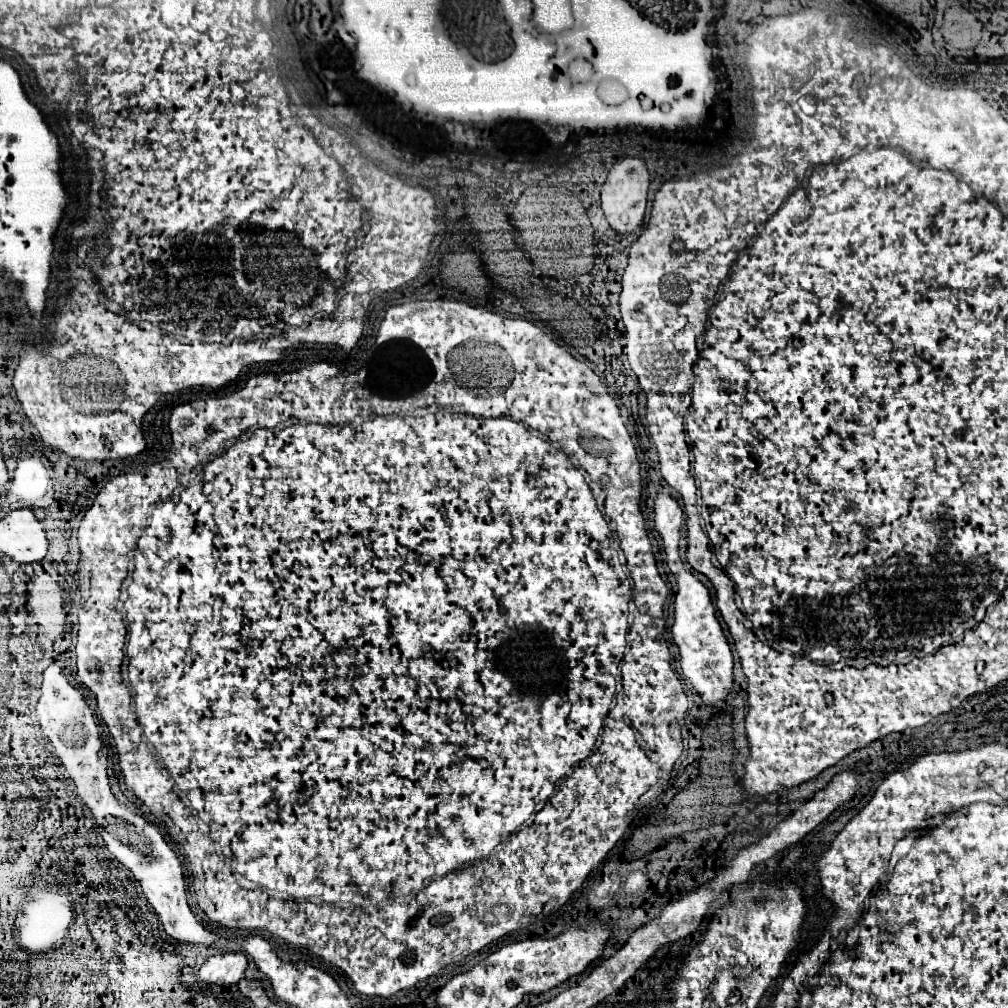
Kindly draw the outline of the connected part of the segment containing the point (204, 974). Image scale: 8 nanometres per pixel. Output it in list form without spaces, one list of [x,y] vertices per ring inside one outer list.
[[[238,952],[216,954],[216,956],[210,956],[202,964],[198,976],[200,976],[200,980],[204,980],[208,984],[230,986],[230,984],[238,984],[242,980],[246,966],[248,966],[248,958],[244,954],[238,954]]]

